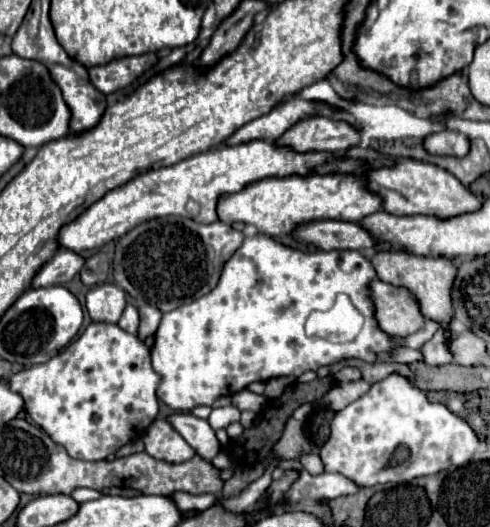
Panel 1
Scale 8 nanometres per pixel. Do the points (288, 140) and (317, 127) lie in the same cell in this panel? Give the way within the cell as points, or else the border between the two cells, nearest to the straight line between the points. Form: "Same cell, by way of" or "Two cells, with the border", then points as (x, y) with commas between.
Same cell, by way of (301, 128)

